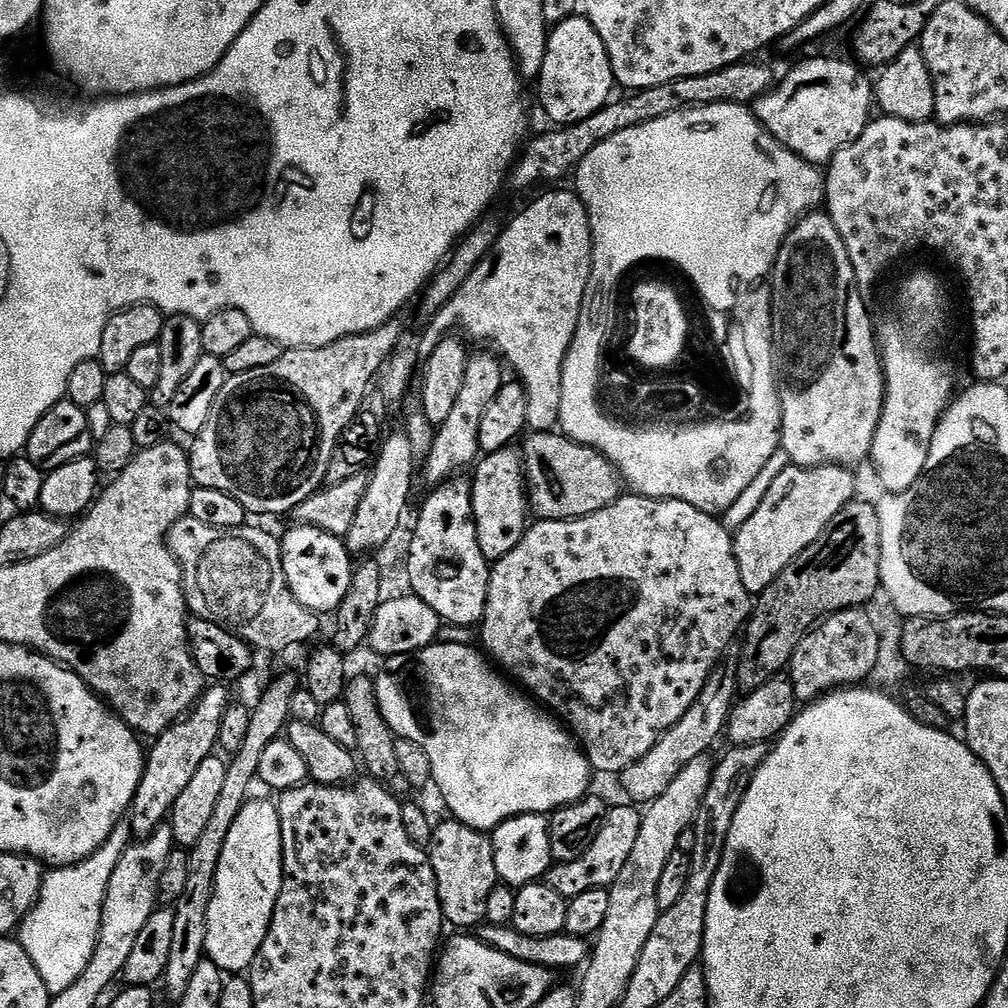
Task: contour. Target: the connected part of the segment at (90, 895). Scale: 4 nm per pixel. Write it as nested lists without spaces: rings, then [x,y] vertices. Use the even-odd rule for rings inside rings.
[[[131,819],[120,820],[110,834],[110,838],[106,838],[106,842],[90,858],[72,864],[68,868],[52,868],[49,876],[47,873],[41,879],[40,897],[36,899],[36,904],[20,926],[18,939],[26,954],[30,954],[30,962],[34,962],[34,970],[38,970],[42,982],[46,982],[49,997],[70,990],[82,978],[82,972],[90,966],[98,942],[98,930],[102,926],[102,902],[106,898],[106,886],[110,886],[110,877],[114,875],[114,866],[118,866],[118,858],[126,854],[128,845],[133,843],[133,840]]]

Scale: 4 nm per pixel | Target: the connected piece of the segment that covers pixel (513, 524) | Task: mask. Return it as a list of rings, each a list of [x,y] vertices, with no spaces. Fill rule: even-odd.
[[[504,447],[498,452],[487,453],[479,461],[481,464],[477,466],[476,473],[471,473],[470,476],[472,517],[476,523],[478,546],[489,562],[495,562],[510,554],[510,550],[514,550],[514,546],[522,542],[530,527],[530,505],[525,484],[526,476],[522,471],[522,456],[519,451],[512,451],[511,447]]]

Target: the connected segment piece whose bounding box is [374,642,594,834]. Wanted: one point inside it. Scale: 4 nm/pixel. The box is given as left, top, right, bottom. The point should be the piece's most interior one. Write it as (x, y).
(493, 755)

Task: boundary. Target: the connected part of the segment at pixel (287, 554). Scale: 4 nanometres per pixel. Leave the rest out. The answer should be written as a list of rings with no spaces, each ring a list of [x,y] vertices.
[[[300,524],[290,529],[284,540],[279,541],[278,568],[281,573],[284,571],[283,583],[309,614],[335,613],[350,590],[354,558],[347,543],[336,536],[339,535],[333,534],[327,527],[315,528],[312,524]]]

